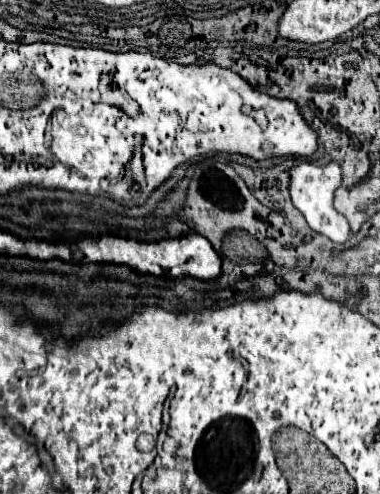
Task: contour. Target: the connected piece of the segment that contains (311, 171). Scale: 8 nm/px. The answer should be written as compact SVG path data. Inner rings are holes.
M303 161L301 165L297 165L289 171L289 193L291 193L293 205L305 215L311 229L329 231L329 239L335 241L335 243L345 243L351 235L347 219L341 213L337 213L335 207L333 207L335 190L342 183L341 171L339 163L335 163L335 161L329 161L323 167L317 167L317 165L311 165L311 163Z

